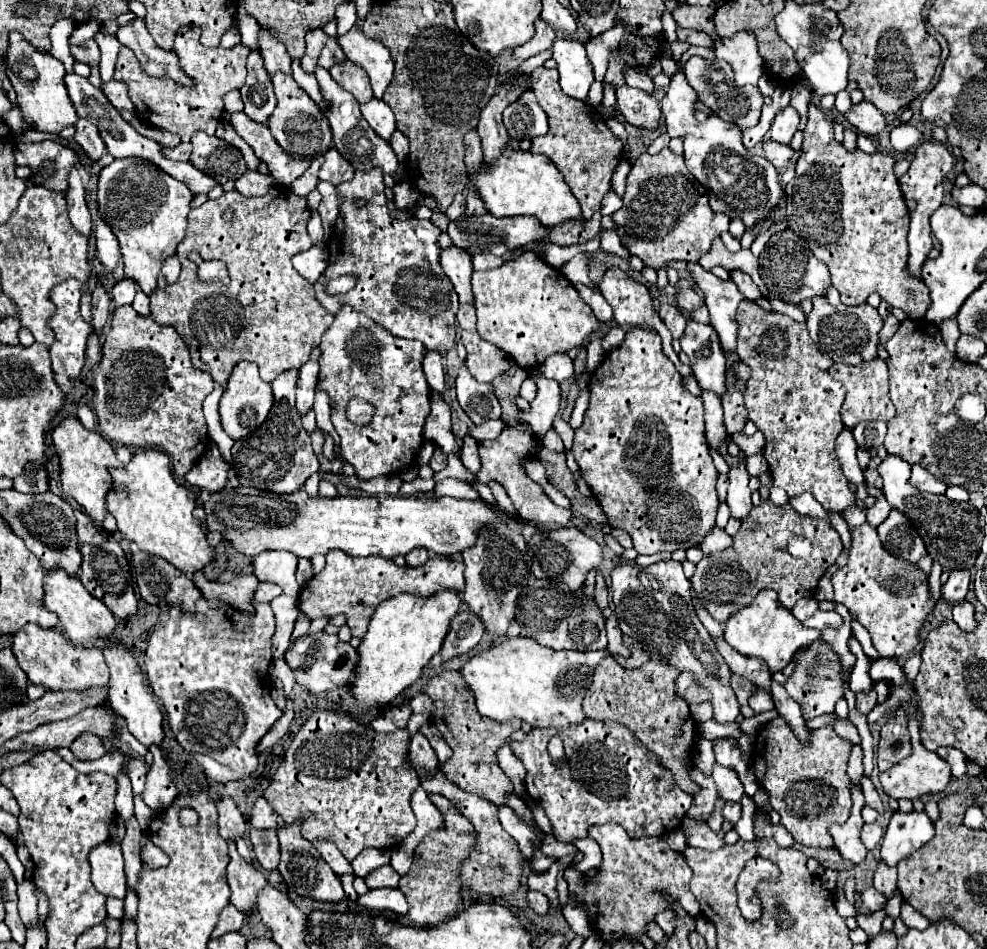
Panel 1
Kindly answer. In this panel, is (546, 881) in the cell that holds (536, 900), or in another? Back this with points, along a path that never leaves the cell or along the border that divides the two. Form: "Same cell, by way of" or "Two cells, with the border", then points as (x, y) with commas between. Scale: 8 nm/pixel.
Two cells, with the border (529, 890), (538, 890), (542, 893), (545, 893), (548, 896), (548, 899), (550, 900), (551, 910)

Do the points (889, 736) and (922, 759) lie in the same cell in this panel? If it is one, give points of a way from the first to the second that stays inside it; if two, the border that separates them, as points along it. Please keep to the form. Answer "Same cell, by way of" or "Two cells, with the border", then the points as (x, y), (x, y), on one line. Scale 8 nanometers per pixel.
Two cells, with the border (881, 772), (889, 771), (894, 765), (897, 765), (902, 759), (909, 757), (913, 753), (913, 740), (911, 740), (909, 732), (909, 715), (903, 706)

